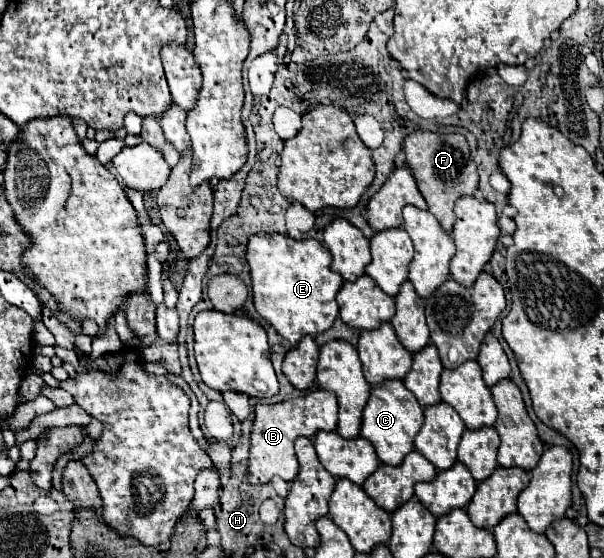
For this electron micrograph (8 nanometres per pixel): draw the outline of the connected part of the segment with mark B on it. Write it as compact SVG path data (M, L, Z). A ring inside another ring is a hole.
M316 389L304 397L282 401L276 405L254 405L254 425L250 433L250 457L246 477L252 485L264 485L272 477L282 477L284 481L294 481L298 475L298 459L294 455L294 441L298 437L312 439L318 431L336 431L338 423L338 403L334 393Z

